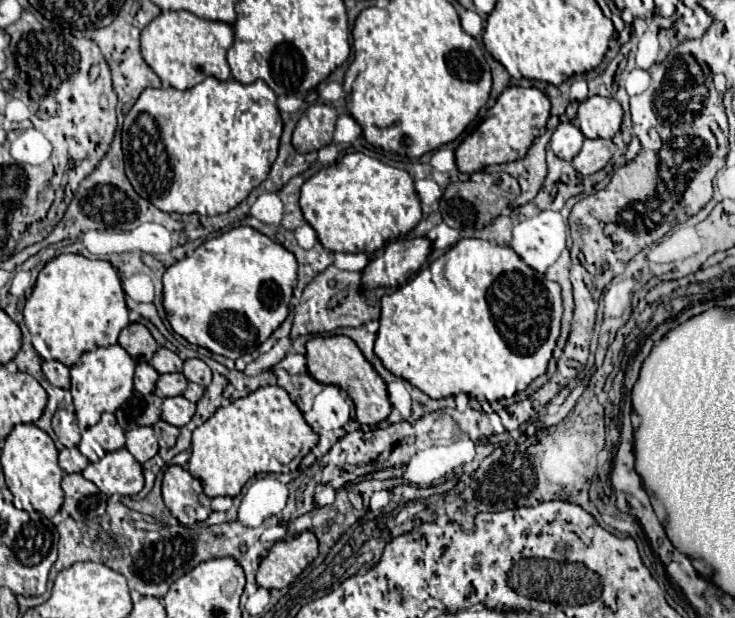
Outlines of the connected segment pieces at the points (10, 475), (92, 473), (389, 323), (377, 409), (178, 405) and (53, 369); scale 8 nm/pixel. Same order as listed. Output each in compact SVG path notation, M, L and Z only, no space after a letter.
M19 424L5 438L5 446L1 450L1 466L5 484L13 495L16 508L29 512L33 518L41 514L45 518L53 518L63 504L61 478L63 470L58 462L59 451L55 448L51 436L37 428L35 424Z
M127 448L105 454L97 464L89 464L81 474L107 496L129 496L143 490L141 464L129 454Z
M463 238L453 248L449 248L443 256L439 256L435 262L431 262L425 270L421 270L405 286L401 286L393 294L381 298L381 318L379 318L379 332L377 332L377 340L375 340L375 354L379 356L379 360L391 374L407 380L411 386L419 388L433 400L457 396L463 392L463 394L475 396L477 400L493 402L493 400L501 400L501 398L511 398L513 394L525 390L535 378L539 378L547 372L547 364L555 350L557 338L561 334L561 316L563 316L563 300L561 300L559 284L549 282L545 278L541 278L541 282L539 282L539 274L533 268L529 268L509 246L499 246L499 244L491 244L491 242L477 240L477 238Z
M317 336L317 338L311 338L307 342L307 354L305 356L307 356L309 374L317 382L339 386L351 396L353 404L357 402L357 406L355 406L357 408L357 422L367 424L367 426L375 426L391 414L387 384L373 370L373 366L365 360L365 356L357 348L357 344L353 344L353 340L349 340L347 336L327 336L327 338Z
M173 396L173 398L165 398L163 406L161 406L161 420L181 428L185 426L191 416L195 414L195 404L185 400L183 396Z
M57 360L43 362L43 374L53 386L69 388L69 368L63 366L61 362L57 362Z

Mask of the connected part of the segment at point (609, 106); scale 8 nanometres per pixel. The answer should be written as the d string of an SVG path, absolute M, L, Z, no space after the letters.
M593 96L581 102L577 110L577 122L585 138L611 140L621 128L623 108L613 98Z

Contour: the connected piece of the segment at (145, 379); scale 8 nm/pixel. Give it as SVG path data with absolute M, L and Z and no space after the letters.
M137 364L135 368L135 390L139 390L141 394L151 394L155 390L155 382L157 382L159 374L151 364Z

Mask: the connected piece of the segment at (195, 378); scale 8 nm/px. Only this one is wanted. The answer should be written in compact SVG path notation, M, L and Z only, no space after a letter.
M199 358L185 360L183 375L189 382L201 384L201 386L209 386L209 384L211 384L211 370L209 370L209 366L207 366L203 360L199 360Z

